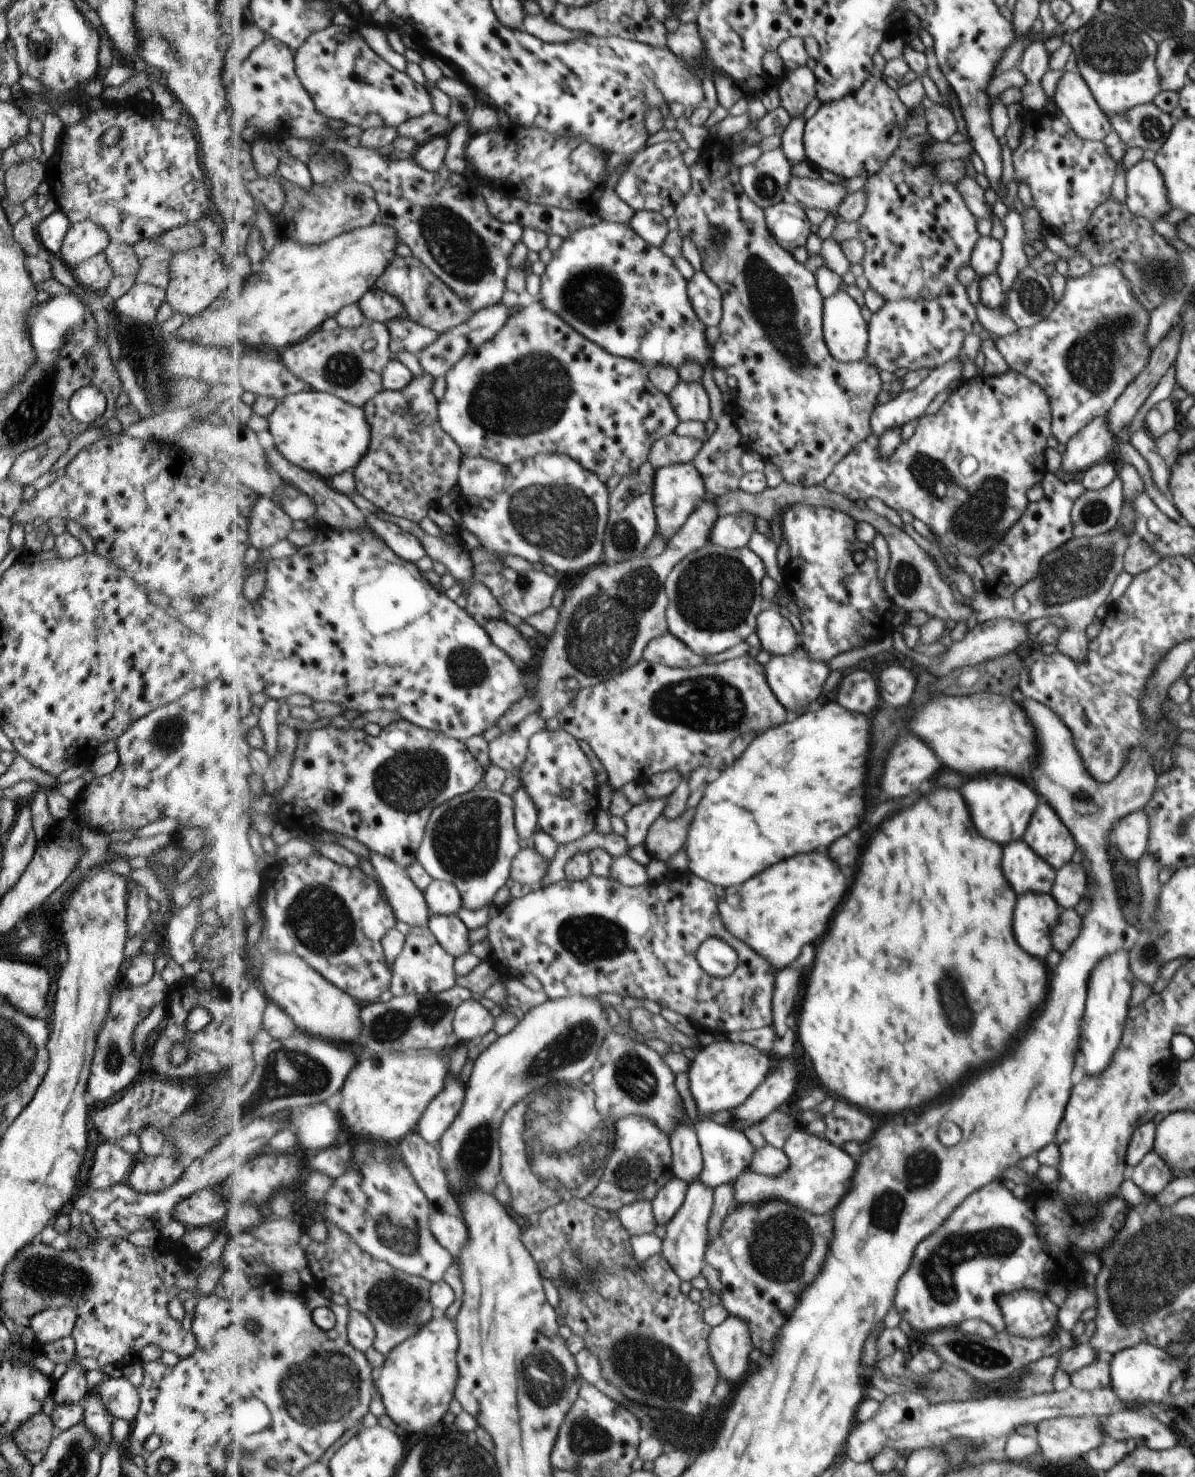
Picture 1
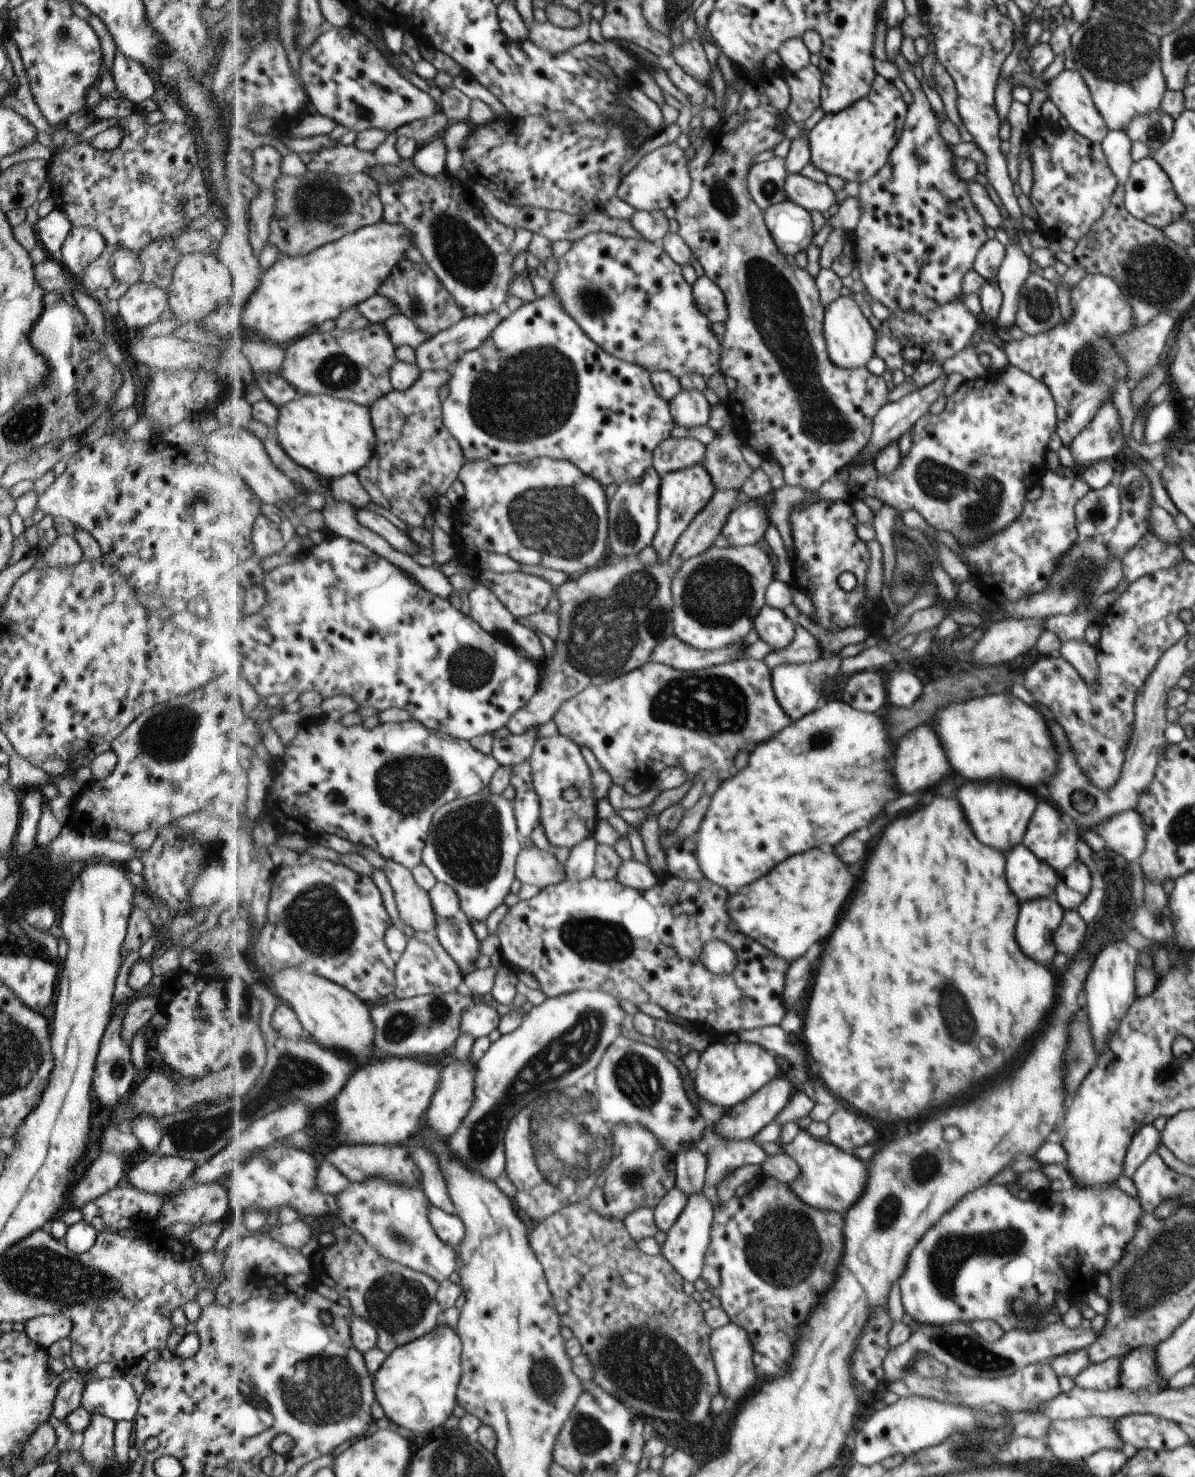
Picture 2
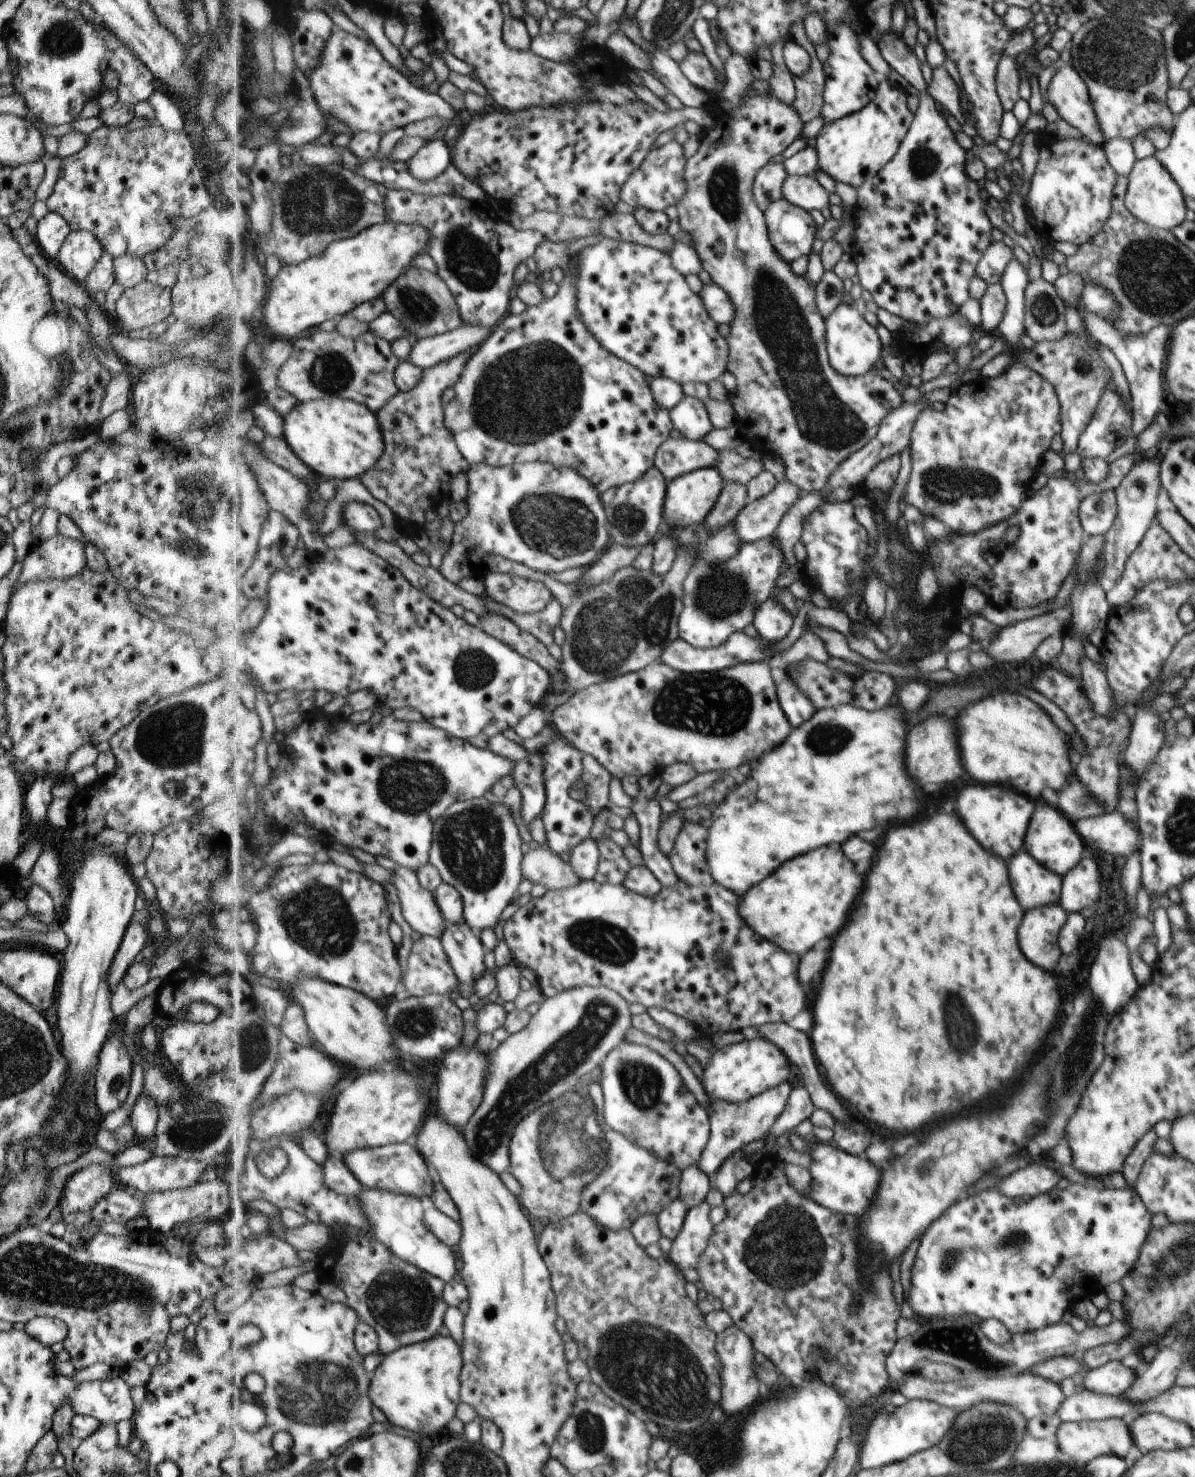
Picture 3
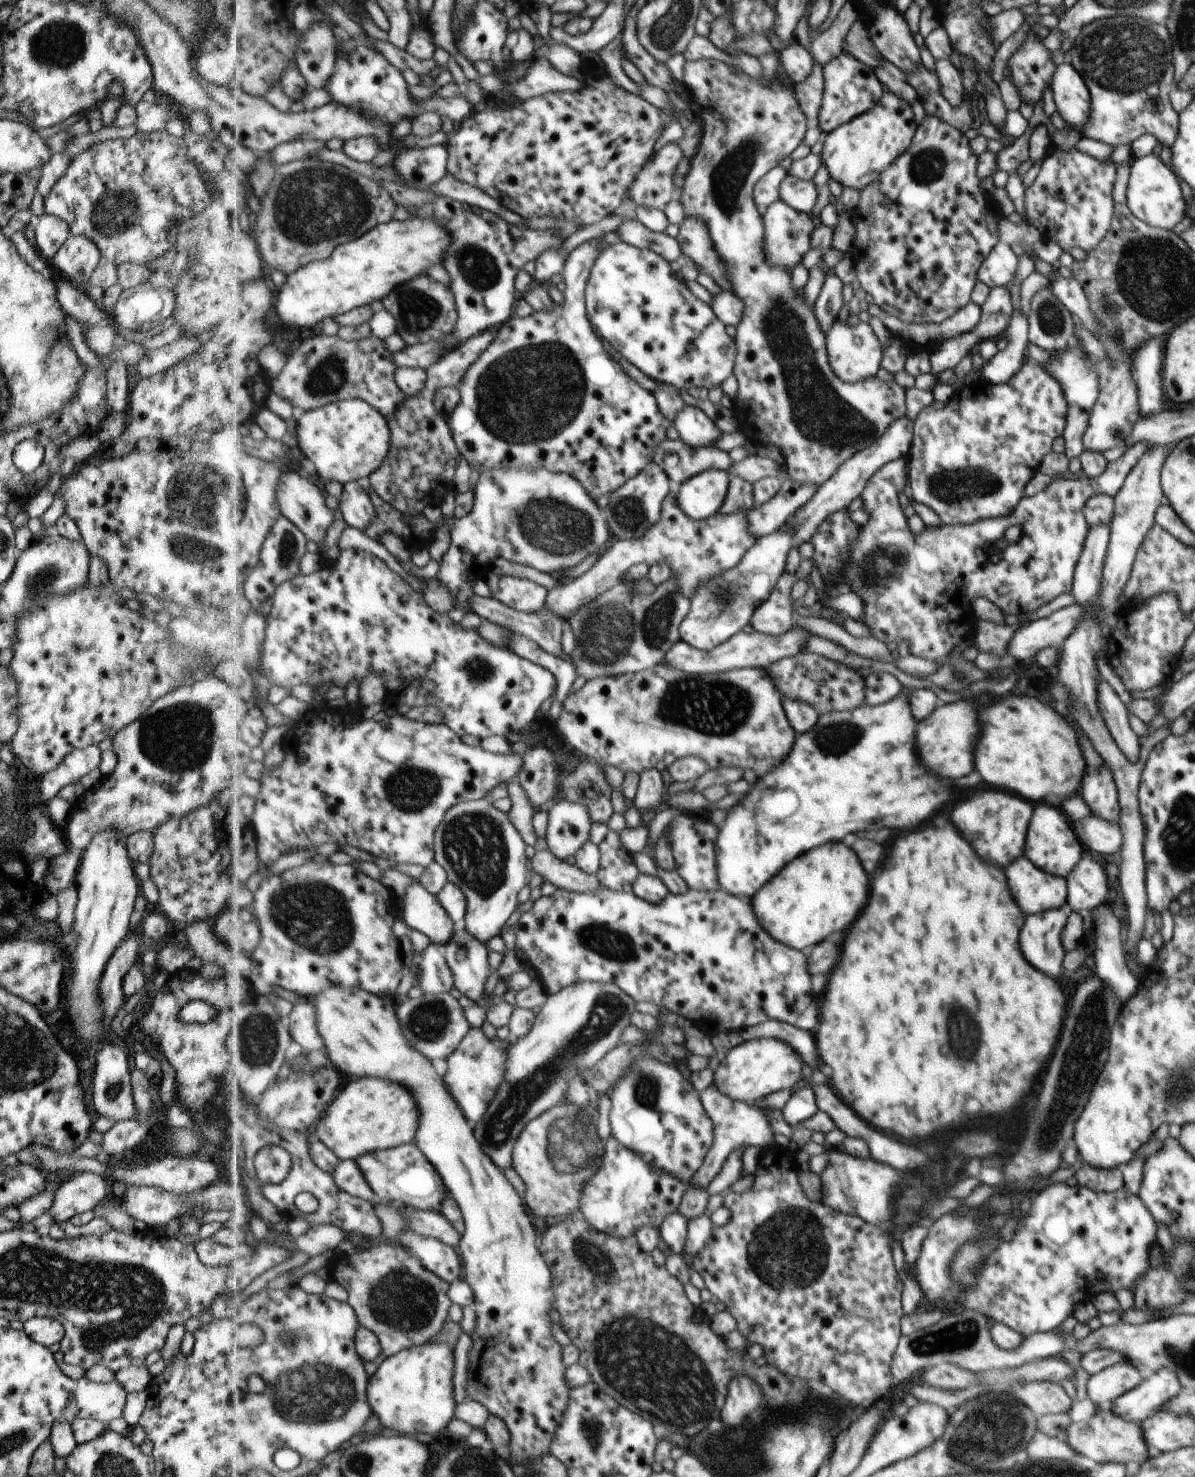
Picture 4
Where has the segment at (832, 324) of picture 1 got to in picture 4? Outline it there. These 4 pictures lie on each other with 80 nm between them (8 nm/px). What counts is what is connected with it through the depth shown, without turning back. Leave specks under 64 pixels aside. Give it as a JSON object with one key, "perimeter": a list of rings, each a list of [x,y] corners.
{"perimeter":[[[850,316],[844,322],[838,320],[826,336],[832,369],[840,379],[848,383],[858,383],[877,376],[883,360],[883,347],[873,327],[868,322],[855,319]]]}

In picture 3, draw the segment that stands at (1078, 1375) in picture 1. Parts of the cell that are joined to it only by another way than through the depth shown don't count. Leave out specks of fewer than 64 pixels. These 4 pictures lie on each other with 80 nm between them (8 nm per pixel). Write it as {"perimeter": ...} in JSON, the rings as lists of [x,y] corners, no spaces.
{"perimeter":[[[1111,1361],[1096,1369],[1084,1370],[1081,1381],[1084,1388],[1092,1393],[1119,1397],[1135,1379],[1133,1369],[1121,1365],[1120,1361]]]}

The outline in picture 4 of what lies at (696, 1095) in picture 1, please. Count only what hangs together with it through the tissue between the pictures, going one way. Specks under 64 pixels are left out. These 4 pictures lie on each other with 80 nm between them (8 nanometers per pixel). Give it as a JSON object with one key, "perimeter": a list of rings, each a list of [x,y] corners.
{"perimeter":[[[763,1038],[744,1041],[732,1048],[720,1059],[713,1079],[715,1085],[723,1094],[728,1094],[735,1101],[746,1103],[757,1102],[770,1094],[793,1088],[803,1080],[805,1059],[796,1048],[783,1039]]]}

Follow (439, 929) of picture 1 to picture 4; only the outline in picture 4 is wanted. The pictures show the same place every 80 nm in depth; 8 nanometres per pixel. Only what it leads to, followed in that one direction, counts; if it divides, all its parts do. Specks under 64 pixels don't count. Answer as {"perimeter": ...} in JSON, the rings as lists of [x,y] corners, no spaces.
{"perimeter":[[[456,929],[451,942],[444,945],[447,962],[454,971],[456,988],[467,998],[477,1002],[491,978],[491,964],[487,946],[474,938],[469,930]]]}

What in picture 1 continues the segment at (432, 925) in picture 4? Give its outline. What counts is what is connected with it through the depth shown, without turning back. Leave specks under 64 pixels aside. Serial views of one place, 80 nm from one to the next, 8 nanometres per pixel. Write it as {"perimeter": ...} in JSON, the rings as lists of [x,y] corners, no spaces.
{"perimeter":[[[369,849],[369,861],[374,868],[387,901],[391,902],[393,914],[398,921],[409,927],[427,927],[430,921],[426,896],[413,879],[406,867],[392,858]]]}

